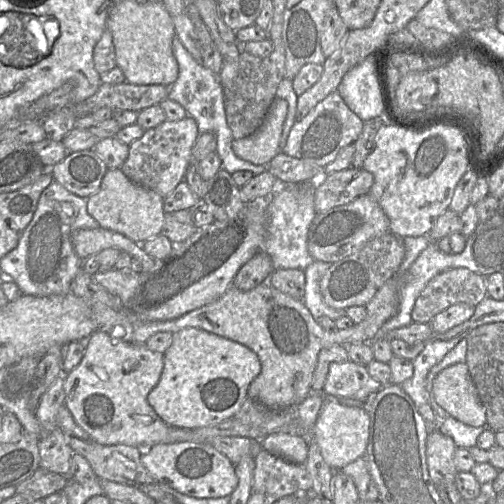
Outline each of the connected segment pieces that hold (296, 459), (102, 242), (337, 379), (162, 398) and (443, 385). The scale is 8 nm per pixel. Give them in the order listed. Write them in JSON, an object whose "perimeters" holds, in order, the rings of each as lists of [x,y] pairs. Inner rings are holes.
{"perimeters":[[[[274,433],[257,441],[269,453],[289,462],[304,465],[308,456],[308,441],[301,435]]],[[[102,227],[76,230],[71,235],[71,241],[76,254],[83,261],[107,248],[118,248],[138,259],[144,272],[151,270],[157,261],[145,252],[142,244]]],[[[349,360],[332,363],[321,393],[349,401],[366,401],[383,386],[372,378],[367,367]]],[[[185,328],[173,333],[172,344],[163,357],[161,377],[149,392],[147,401],[165,423],[177,428],[203,428],[233,417],[248,398],[248,388],[261,371],[260,360],[251,349],[199,328]]],[[[466,363],[442,370],[433,380],[436,402],[453,418],[472,426],[486,426],[485,409],[479,399]]]]}

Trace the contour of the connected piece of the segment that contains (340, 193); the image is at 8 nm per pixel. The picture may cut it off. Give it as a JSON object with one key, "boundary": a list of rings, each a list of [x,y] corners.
{"boundary":[[[352,166],[322,176],[315,185],[316,212],[325,212],[368,195],[373,183],[374,177],[370,172]]]}

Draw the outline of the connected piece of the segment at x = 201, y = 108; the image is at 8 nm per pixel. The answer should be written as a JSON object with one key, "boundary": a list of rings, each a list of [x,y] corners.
{"boundary":[[[177,36],[172,41],[172,51],[178,63],[179,73],[176,81],[168,86],[168,98],[179,103],[187,111],[188,116],[195,119],[199,134],[210,132],[216,136],[215,152],[221,159],[221,168],[230,174],[245,170],[257,175],[266,171],[268,165],[252,164],[239,158],[233,150],[232,142],[234,139],[226,121],[224,90],[218,74],[195,60]]]}

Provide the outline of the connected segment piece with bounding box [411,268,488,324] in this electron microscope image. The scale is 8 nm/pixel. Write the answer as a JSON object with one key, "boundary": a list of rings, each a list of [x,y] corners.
{"boundary":[[[454,268],[433,277],[415,301],[411,317],[415,323],[430,323],[440,312],[457,303],[477,306],[487,295],[486,277],[467,268]]]}

